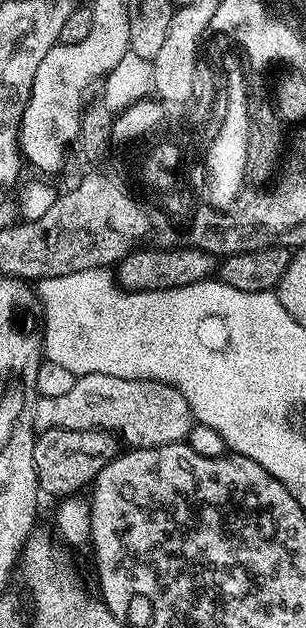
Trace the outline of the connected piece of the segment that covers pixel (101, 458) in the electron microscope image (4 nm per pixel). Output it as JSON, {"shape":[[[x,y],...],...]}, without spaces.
{"shape":[[[104,429],[41,430],[34,439],[34,465],[38,488],[46,497],[48,495],[54,497],[53,499],[81,494],[98,476],[99,471],[109,461],[114,460],[120,449],[117,444],[119,445],[119,442],[115,434]]]}

